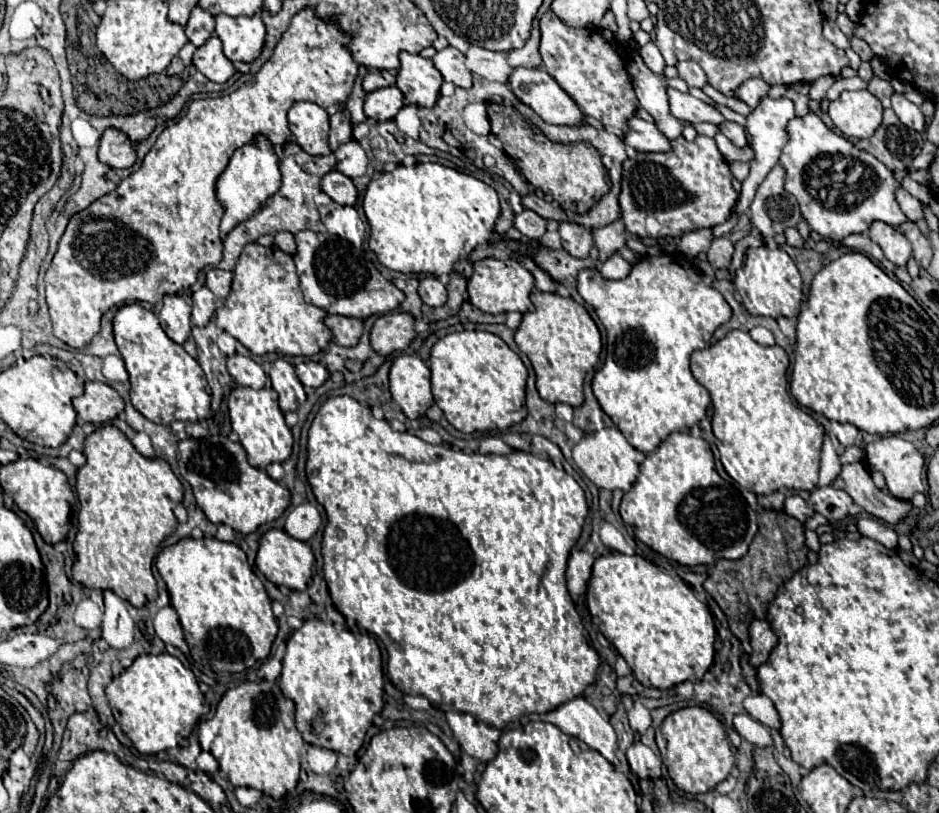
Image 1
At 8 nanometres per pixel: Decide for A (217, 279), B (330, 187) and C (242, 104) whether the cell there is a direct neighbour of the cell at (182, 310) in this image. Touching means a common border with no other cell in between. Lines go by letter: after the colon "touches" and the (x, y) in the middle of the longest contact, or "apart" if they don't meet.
A: apart
B: apart
C: touches (164, 297)

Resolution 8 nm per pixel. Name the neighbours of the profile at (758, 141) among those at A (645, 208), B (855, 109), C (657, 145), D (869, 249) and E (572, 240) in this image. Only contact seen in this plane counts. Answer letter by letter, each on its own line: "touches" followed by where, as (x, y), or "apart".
A: touches (736, 201)
B: apart
C: apart
D: apart
E: apart

